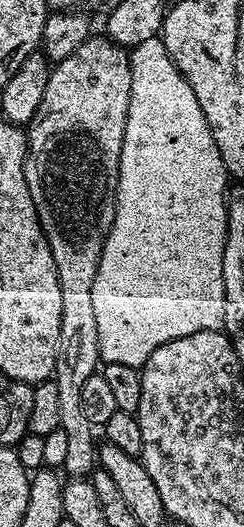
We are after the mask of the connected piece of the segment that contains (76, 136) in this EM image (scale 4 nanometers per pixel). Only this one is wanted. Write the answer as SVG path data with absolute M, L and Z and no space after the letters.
M88 37L79 49L73 49L69 57L54 64L48 74L41 105L25 127L28 141L27 156L23 162L25 185L29 185L29 197L33 197L33 209L49 241L53 265L57 265L57 281L61 285L61 333L53 381L57 385L61 404L59 426L66 438L62 470L68 471L66 474L71 477L90 476L97 467L97 438L91 432L94 431L93 424L81 409L81 388L91 375L96 374L100 362L91 289L103 252L103 240L115 216L115 186L119 184L119 157L131 96L131 60L128 52L111 38L95 38Z

